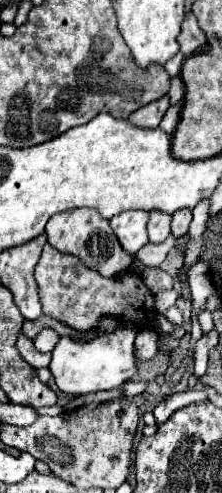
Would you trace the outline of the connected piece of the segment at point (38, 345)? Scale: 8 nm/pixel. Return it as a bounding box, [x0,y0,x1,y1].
[33,329,59,353]

